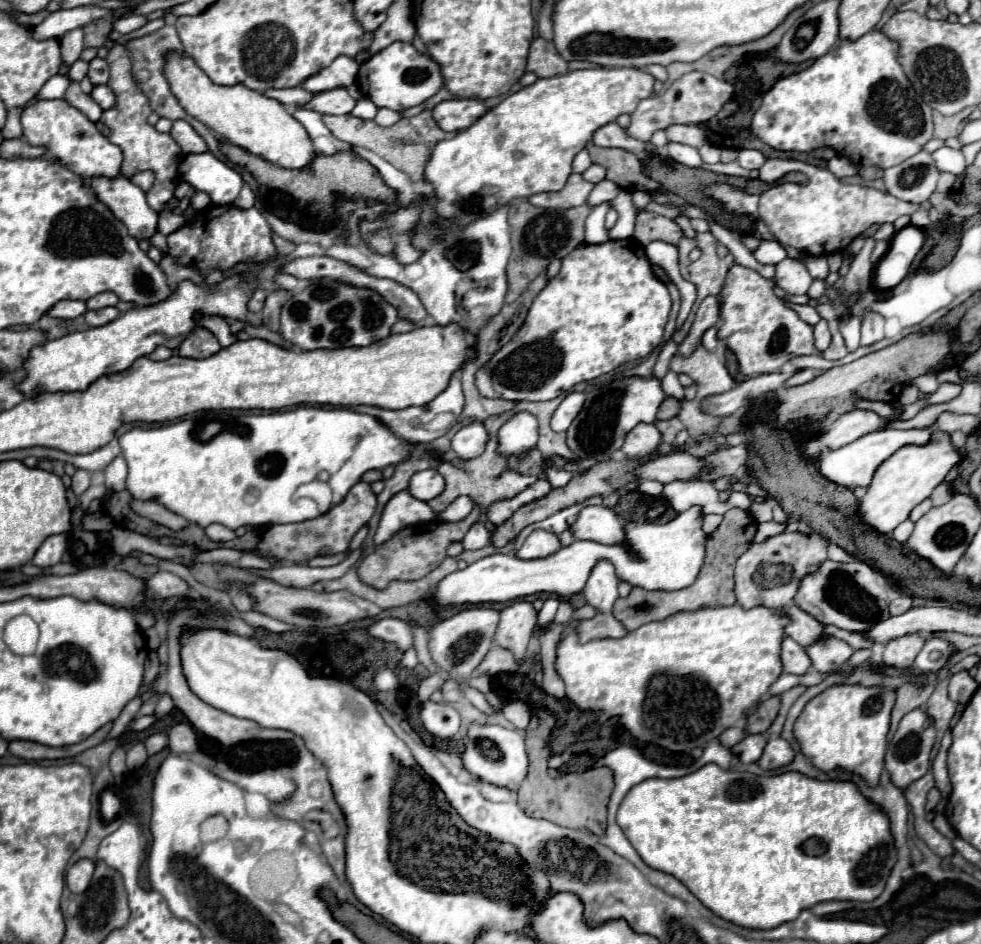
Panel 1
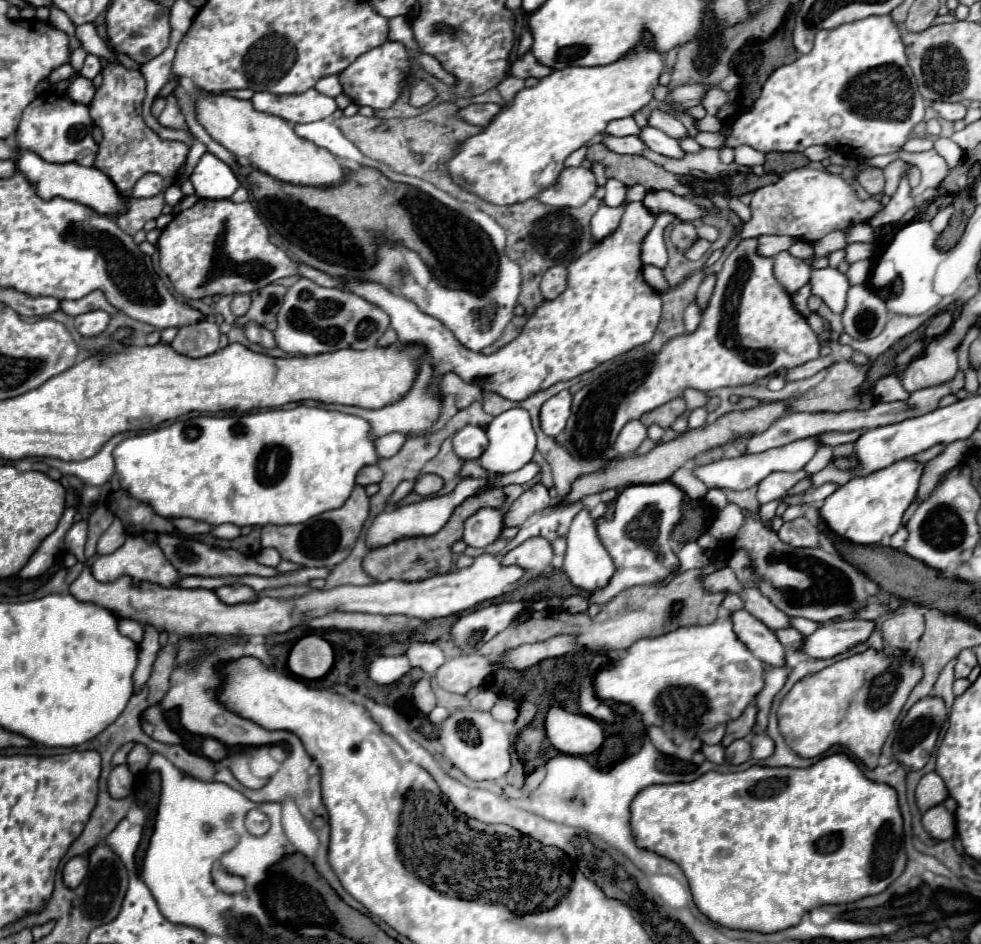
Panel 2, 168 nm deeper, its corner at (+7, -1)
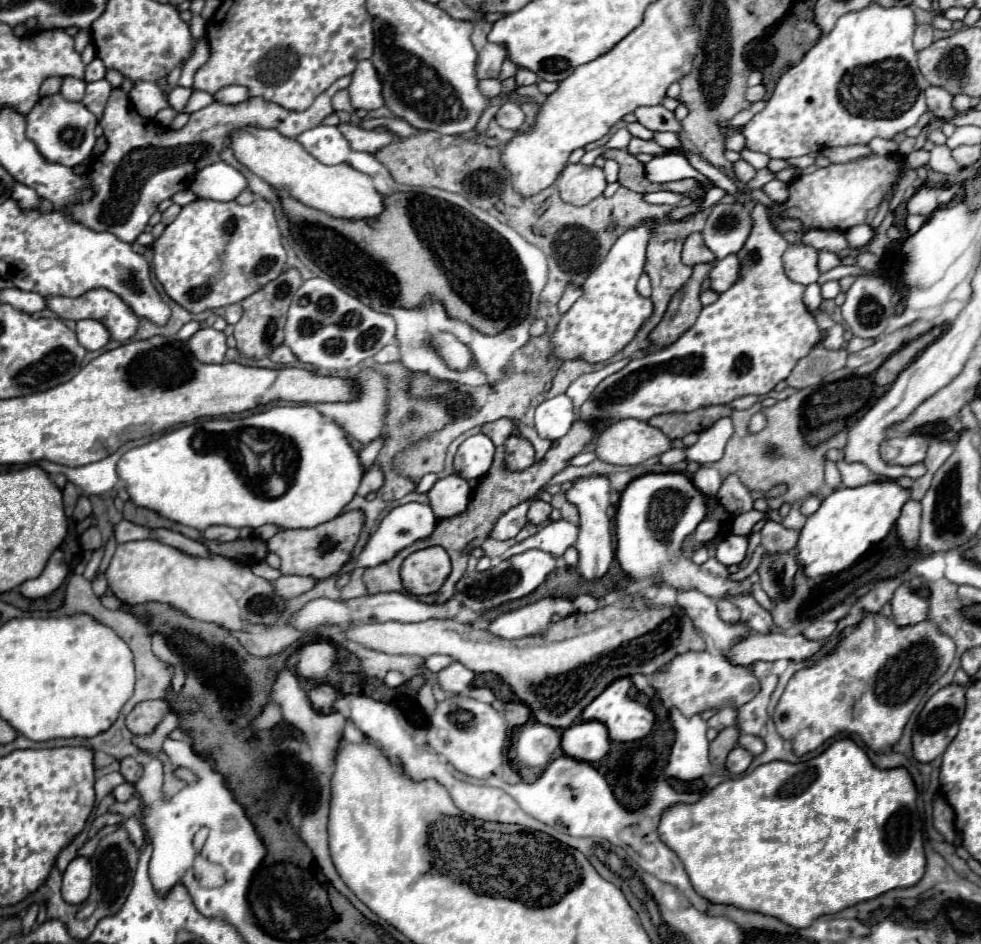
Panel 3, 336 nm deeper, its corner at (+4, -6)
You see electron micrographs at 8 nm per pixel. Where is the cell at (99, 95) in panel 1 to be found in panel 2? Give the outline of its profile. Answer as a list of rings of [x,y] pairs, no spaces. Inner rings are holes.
[[[76,75],[76,77],[74,77],[74,81],[66,87],[66,91],[64,91],[64,93],[66,93],[72,101],[88,105],[88,103],[94,99],[96,89],[94,89],[94,85],[92,85],[92,81],[90,81],[90,79],[86,79],[86,77],[82,77],[82,75]]]

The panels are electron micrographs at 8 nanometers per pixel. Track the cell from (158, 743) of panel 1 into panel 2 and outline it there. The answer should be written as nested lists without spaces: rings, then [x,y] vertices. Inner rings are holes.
[[[134,745],[132,751],[128,753],[128,769],[138,775],[142,773],[146,767],[148,767],[148,761],[150,761],[150,751],[144,747],[144,745]]]

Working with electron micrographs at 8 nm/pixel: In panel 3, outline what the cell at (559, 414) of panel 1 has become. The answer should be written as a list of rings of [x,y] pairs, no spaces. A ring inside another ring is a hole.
[[[567,394],[555,396],[549,402],[543,402],[535,412],[535,430],[541,438],[557,440],[565,436],[571,424],[577,420],[573,402]]]

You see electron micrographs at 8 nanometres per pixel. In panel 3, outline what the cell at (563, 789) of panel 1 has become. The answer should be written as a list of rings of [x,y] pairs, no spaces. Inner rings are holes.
[[[509,702],[505,710],[505,718],[507,718],[509,728],[523,726],[531,718],[531,710],[523,702]]]

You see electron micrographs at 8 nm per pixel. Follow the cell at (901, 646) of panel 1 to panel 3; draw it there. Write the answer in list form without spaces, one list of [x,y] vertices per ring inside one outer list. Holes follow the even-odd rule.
[[[899,586],[897,588],[897,592],[891,600],[891,608],[893,608],[891,618],[897,626],[909,626],[909,624],[923,622],[929,614],[927,600],[917,596],[913,592],[913,588],[909,588],[909,586]]]

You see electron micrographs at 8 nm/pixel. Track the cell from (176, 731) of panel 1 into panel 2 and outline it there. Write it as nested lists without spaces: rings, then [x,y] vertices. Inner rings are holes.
[[[152,705],[152,707],[144,709],[144,713],[142,713],[142,731],[148,737],[152,737],[160,743],[170,743],[170,745],[180,743],[180,737],[166,725],[160,705]]]

